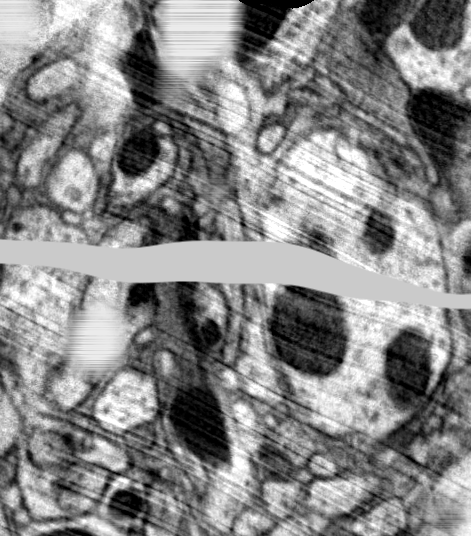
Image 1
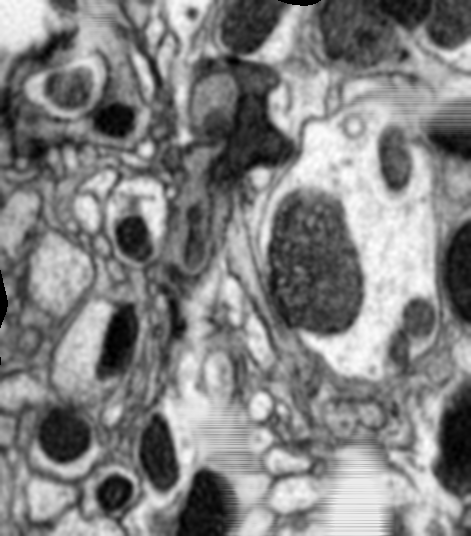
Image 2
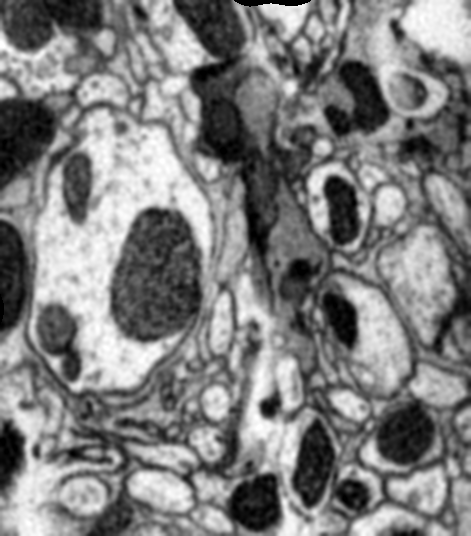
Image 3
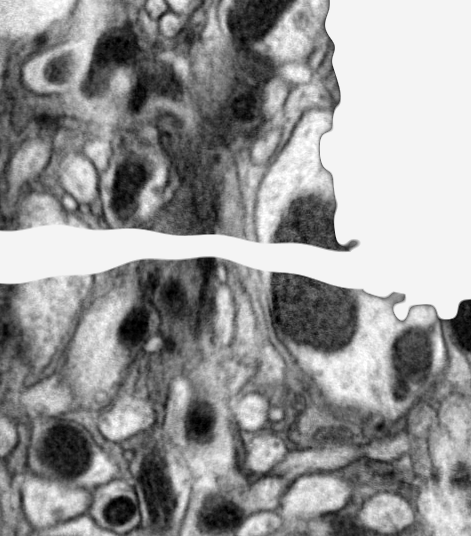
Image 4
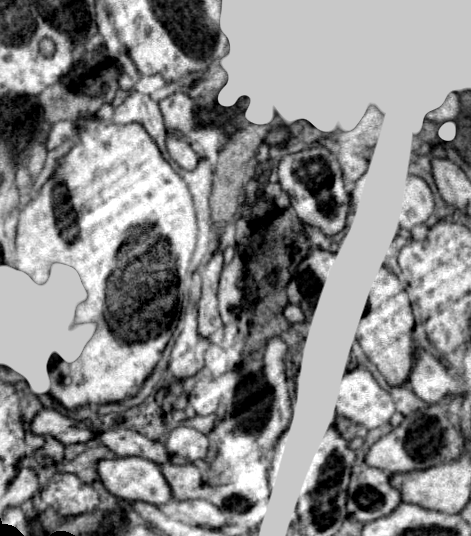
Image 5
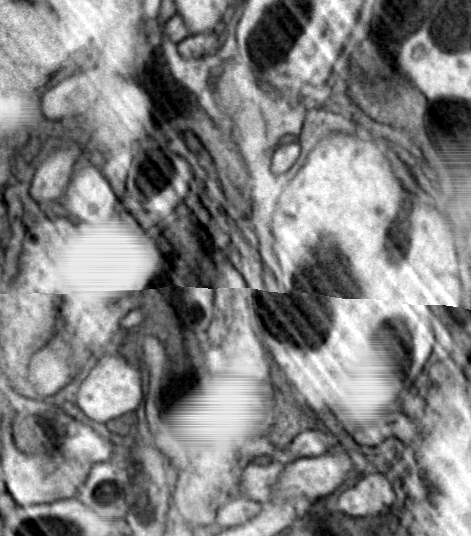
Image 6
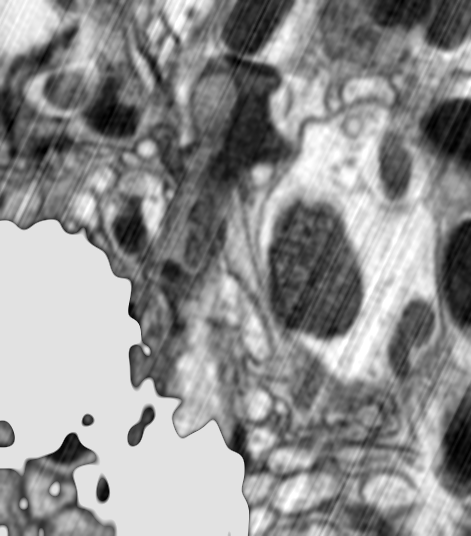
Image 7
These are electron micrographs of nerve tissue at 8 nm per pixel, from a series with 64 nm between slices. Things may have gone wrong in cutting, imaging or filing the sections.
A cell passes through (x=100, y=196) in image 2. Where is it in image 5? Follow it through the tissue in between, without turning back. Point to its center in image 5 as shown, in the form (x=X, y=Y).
(x=353, y=167)

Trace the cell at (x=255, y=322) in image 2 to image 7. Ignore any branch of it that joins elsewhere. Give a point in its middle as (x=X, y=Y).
(x=254, y=335)

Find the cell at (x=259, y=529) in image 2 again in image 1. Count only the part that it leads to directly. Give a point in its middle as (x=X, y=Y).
(x=253, y=521)

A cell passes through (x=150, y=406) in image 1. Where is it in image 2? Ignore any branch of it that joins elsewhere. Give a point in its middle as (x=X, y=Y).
(x=109, y=418)

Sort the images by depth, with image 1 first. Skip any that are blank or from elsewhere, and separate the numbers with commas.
1, 6, 5, 4, 3, 7, 2

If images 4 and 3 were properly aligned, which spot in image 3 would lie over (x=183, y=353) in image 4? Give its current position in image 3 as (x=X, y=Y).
(x=287, y=328)

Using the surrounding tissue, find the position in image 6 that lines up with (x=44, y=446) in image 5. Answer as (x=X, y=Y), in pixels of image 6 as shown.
(x=394, y=447)

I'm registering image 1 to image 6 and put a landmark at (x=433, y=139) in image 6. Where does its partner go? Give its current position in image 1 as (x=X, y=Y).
(x=417, y=128)

